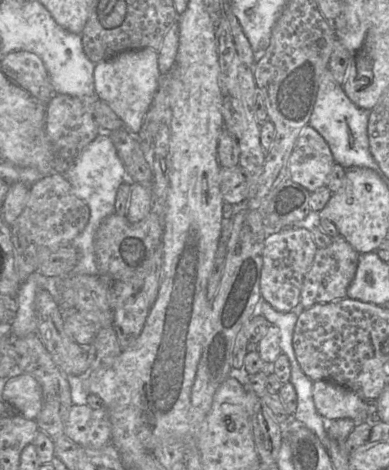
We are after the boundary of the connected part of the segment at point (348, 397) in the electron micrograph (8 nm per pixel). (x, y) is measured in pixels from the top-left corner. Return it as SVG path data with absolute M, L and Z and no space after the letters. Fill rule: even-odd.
M332 381L313 382L313 400L317 412L327 421L349 418L364 422L365 404L352 390Z

